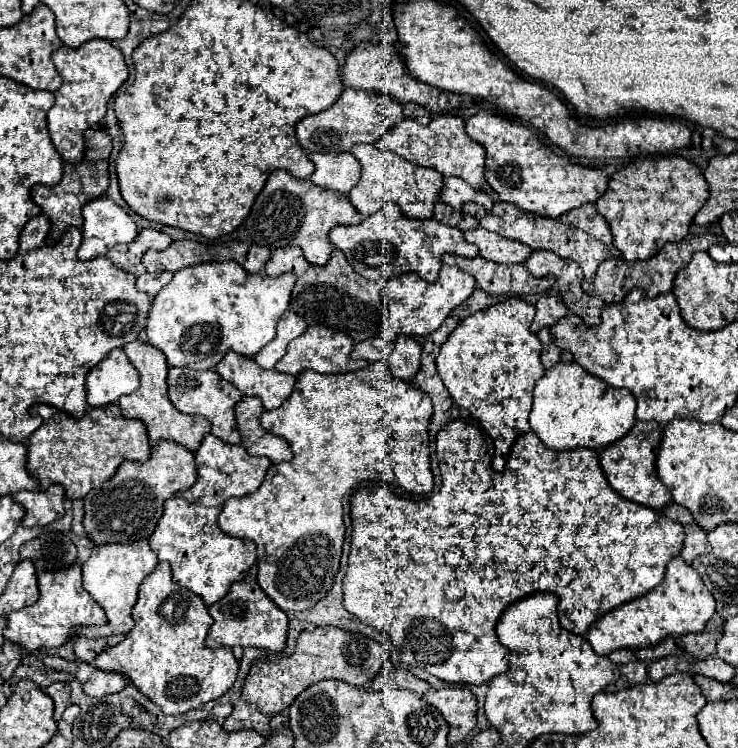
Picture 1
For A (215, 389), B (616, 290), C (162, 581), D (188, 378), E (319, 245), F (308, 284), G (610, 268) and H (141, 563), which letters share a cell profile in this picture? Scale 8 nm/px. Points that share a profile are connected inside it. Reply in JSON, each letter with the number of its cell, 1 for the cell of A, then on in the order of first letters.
{"A":1,"B":2,"C":3,"D":1,"E":4,"F":5,"G":2,"H":6}

